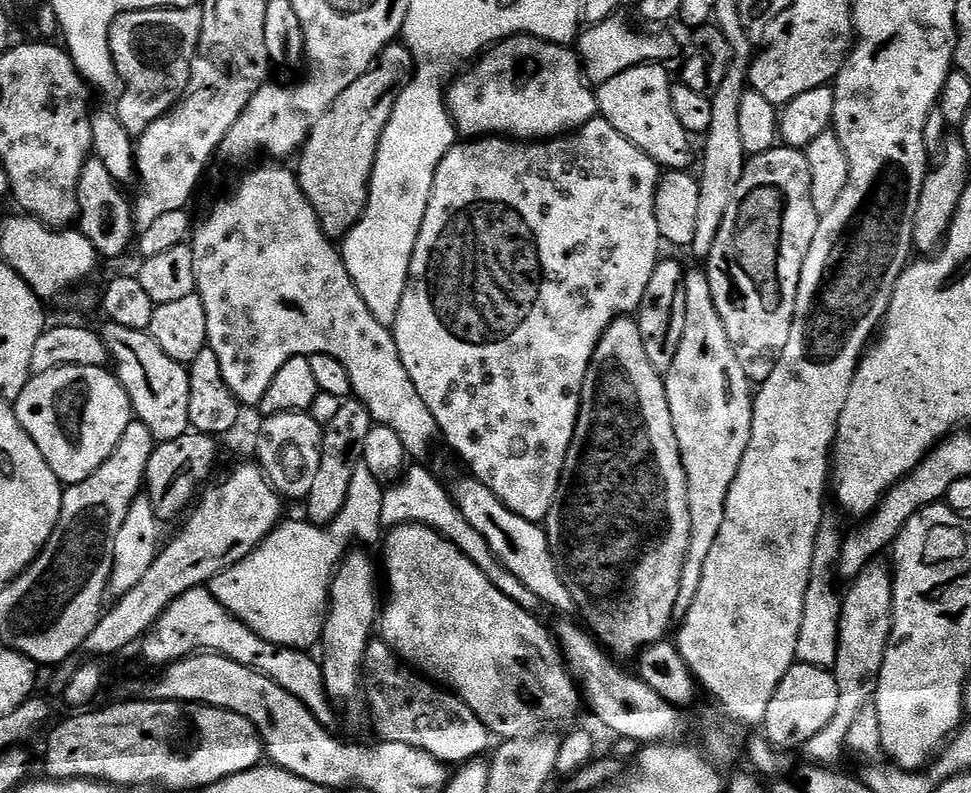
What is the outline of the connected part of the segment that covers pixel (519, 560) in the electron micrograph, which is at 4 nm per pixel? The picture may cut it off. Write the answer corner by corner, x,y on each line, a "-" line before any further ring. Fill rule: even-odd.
464,474
456,485
451,485
450,493
458,510
465,515
467,522
482,534
489,549
511,579
513,576
526,591
533,592
542,603
549,604
560,612
573,611
568,583
558,574
558,566
550,550
548,533
537,521
514,514
514,510
506,507
498,498
498,494
490,490
490,486
486,486
471,474

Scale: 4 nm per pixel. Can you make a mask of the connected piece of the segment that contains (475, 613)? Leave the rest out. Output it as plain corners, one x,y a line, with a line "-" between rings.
399,524
396,527
392,528
391,531
387,533
383,537
382,540
382,547
384,546
384,568
382,564
382,572
384,575
384,572
386,575
388,575
388,600
387,596
386,599
383,601
382,604
382,611
379,613
378,616
378,636
379,639
385,640
386,643
392,647
392,651
396,653
397,656
400,657
401,661
405,665
411,666
417,673
423,674
427,679
443,686
445,689
451,690
456,693
457,696
460,697
461,700
464,700
466,702
466,706
470,706
470,710
474,710
474,714
478,714
478,718
485,724
486,727
488,727
489,732
492,733
493,737
496,738
503,738
504,740
512,740
516,736
527,736
529,734
536,734
539,733
541,730
548,730
551,728
548,728
551,726
551,724
564,724
567,722
567,720
572,720
576,716
576,711
579,710
579,708
582,708
582,693
577,685
575,676
572,675
566,661
564,658
563,652
560,651
559,643
554,639
553,633
551,631
548,632
546,629
543,628
542,625
539,624
538,621
535,620
534,617
531,616
530,613
527,612
526,609
523,608
520,604
515,604
514,601
511,600
510,597
508,597
509,593
505,590
496,590
494,586
491,585
490,579
486,578
486,574
482,572
474,564
474,562
466,556
458,548
458,546
451,543
451,541
447,540
446,537
444,537
440,532
437,532
433,528
429,528
425,524

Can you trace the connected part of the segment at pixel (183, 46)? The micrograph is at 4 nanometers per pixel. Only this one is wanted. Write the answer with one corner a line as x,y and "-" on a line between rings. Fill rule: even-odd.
200,6
123,12
110,26
108,49
122,81
120,101
114,105
114,111
128,132
142,133
158,117
165,116
188,85
203,13

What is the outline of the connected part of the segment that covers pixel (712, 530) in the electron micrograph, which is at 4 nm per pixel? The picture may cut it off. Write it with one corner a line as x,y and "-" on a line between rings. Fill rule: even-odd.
692,270
685,273
683,332
675,352
674,362
664,374
664,389
670,414
674,423
675,437
678,438
678,450
682,458
682,466
686,474
688,487
688,505
690,506
690,546
688,557
682,566
682,582
678,590
678,602
674,602
674,617
677,621
684,620
690,610
690,602
694,602
694,594
702,582
702,566
706,566
706,557
718,538
718,530
722,526
722,518
726,514
726,498
734,478
738,474
738,466
746,454
746,446
750,442
750,430
753,429
754,388
734,348
730,345
722,318
718,315
717,306
710,289
707,271

